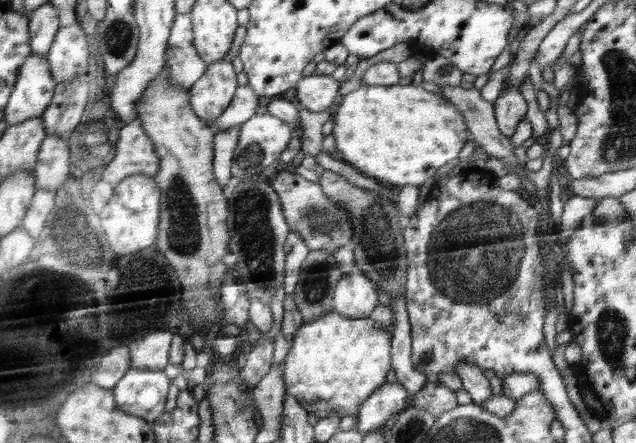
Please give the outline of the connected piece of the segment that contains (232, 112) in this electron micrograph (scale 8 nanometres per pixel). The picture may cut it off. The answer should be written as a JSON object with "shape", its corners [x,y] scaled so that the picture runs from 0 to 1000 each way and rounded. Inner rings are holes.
{"shape":[[[392,190],[377,192],[369,205],[368,228],[352,248],[351,260],[338,271],[336,280],[330,280],[332,289],[336,296],[352,296],[366,282],[381,282],[401,257],[406,237],[406,217]]]}

